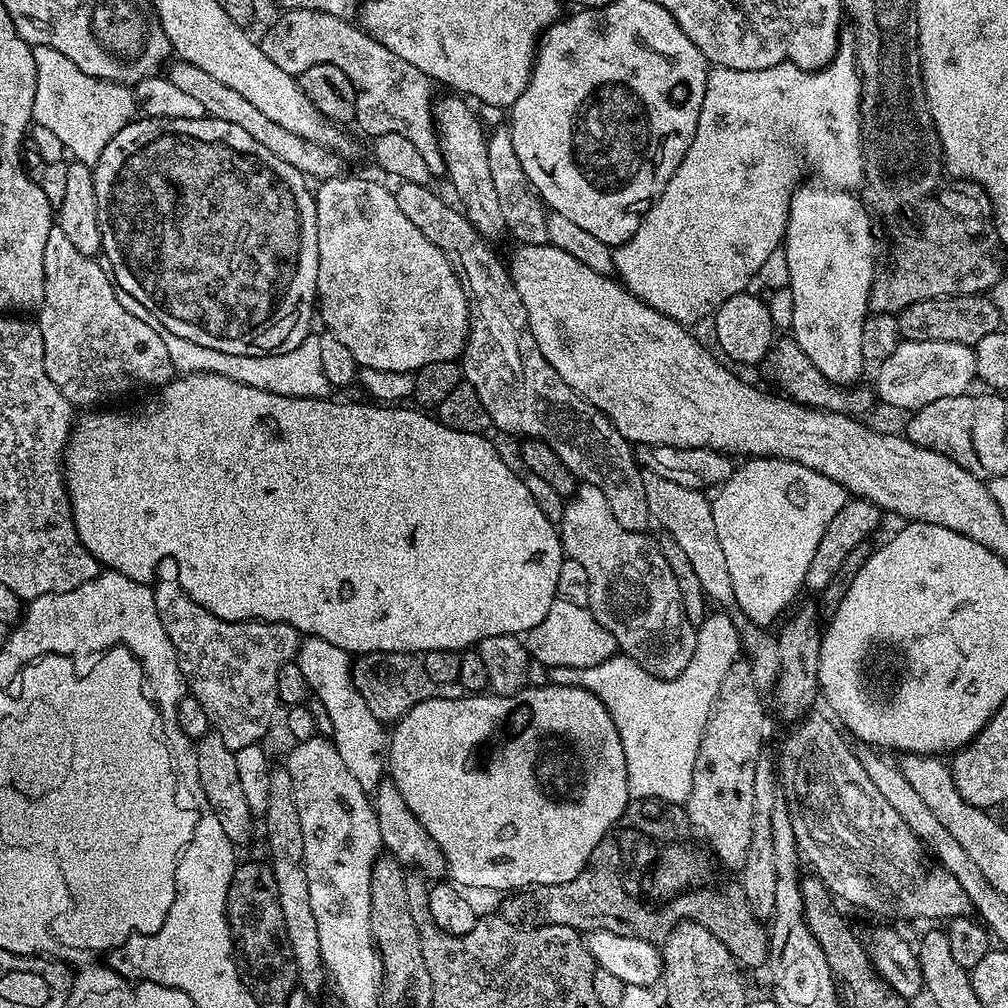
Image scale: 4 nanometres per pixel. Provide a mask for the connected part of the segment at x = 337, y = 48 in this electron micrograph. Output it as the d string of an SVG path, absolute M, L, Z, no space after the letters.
M289 8L283 14L285 16L278 17L265 30L264 40L259 41L260 49L266 54L266 58L270 58L270 62L274 62L274 66L286 70L286 74L297 78L315 64L338 66L338 70L342 70L342 74L346 74L350 78L356 91L355 127L360 127L368 135L368 138L375 138L381 132L402 134L402 138L414 142L414 147L422 153L422 158L425 159L426 166L431 170L433 177L443 177L445 175L444 155L440 149L438 128L434 123L433 81L422 70L418 70L418 66L410 66L410 62L406 62L406 58L398 58L398 54L394 54L394 50L390 50L385 44L375 40L351 19L326 14L322 10L306 10L305 8Z

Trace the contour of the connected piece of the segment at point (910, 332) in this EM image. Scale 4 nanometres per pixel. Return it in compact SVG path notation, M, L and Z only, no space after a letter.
M988 294L926 298L926 302L914 302L914 306L906 306L906 310L896 316L896 321L905 340L958 342L969 346L975 346L981 338L986 338L986 334L994 334L1002 328L998 306L994 306Z

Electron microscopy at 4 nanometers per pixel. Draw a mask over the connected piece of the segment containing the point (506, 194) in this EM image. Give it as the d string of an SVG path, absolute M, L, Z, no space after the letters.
M507 123L500 124L487 133L488 157L490 158L490 174L498 193L498 203L502 209L502 218L506 218L507 235L516 239L517 245L547 244L548 231L546 222L549 213L539 196L536 195L526 178L526 170L522 170L522 162L518 162L518 154L514 154L514 138L511 127Z

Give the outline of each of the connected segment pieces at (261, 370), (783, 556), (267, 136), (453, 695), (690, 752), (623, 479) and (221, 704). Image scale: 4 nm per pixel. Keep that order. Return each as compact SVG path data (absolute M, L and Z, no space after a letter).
M118 291L118 302L134 314L150 330L162 338L162 343L166 346L166 351L170 353L170 362L173 369L180 374L195 374L197 372L209 372L210 374L222 374L226 378L234 378L242 382L244 386L258 386L258 390L270 390L271 393L282 394L286 397L318 397L327 399L332 392L332 387L326 378L322 366L322 357L320 353L320 337L316 334L309 334L298 347L290 352L283 352L280 355L270 356L247 356L246 354L225 354L223 350L214 350L211 346L201 346L198 342L190 342L186 338L178 338L178 334L170 334L134 294L126 294Z
M752 458L733 471L731 478L726 483L719 485L718 491L711 497L712 513L714 514L714 526L718 529L718 542L722 542L722 550L726 553L726 566L730 569L730 582L734 584L734 594L736 595L735 607L741 608L745 612L747 619L751 623L761 626L772 626L776 619L781 619L780 611L783 608L793 607L792 599L799 594L800 588L805 587L804 579L810 570L810 562L814 562L814 550L818 550L818 542L822 542L822 534L826 534L826 526L830 526L830 521L834 519L834 514L842 510L842 506L848 499L850 493L845 490L834 478L826 478L818 470L810 470L798 462L789 460L773 460L771 458Z
M179 58L173 59L167 65L167 68L166 75L168 80L174 82L174 86L179 86L188 96L193 96L202 106L205 114L211 117L211 119L221 120L222 122L234 122L234 126L241 127L246 134L250 134L252 138L261 142L262 146L266 147L266 150L277 155L284 162L290 163L295 169L303 173L305 177L322 181L341 173L342 168L340 166L343 159L332 149L310 142L308 139L304 139L298 134L282 128L278 122L267 118L266 114L262 113L262 110L258 110L256 106L251 105L242 94L238 94L238 90L230 90L230 86L226 86L223 82L218 82L218 78L214 78L214 74L206 74L206 70L198 70L198 66L194 66L190 62Z
M369 652L352 665L353 685L365 700L374 718L383 722L401 720L418 702L427 700L457 700L465 696L462 682L434 682L426 674L426 666L419 655L410 652Z
M708 614L698 625L694 658L690 658L690 666L686 666L686 670L682 670L682 674L672 680L663 680L650 674L641 664L623 654L611 656L606 662L598 662L598 666L554 666L547 669L546 680L549 684L578 686L582 690L590 690L590 694L594 694L604 703L606 710L610 710L614 726L618 726L618 734L622 738L622 750L626 754L629 797L637 800L665 800L668 804L683 805L692 789L694 762L698 758L702 734L718 698L722 678L726 678L730 666L736 664L741 652L740 634L737 625L732 625L731 618Z
M397 183L394 195L398 207L422 234L446 258L456 270L460 285L468 299L468 343L464 346L462 357L463 379L474 390L478 390L478 398L482 398L482 406L490 414L493 425L497 429L509 432L512 436L541 440L553 448L558 458L569 467L577 480L590 486L598 486L602 494L606 494L606 502L610 502L610 510L614 518L618 518L621 526L631 532L643 532L653 519L646 502L646 486L642 482L642 469L636 462L633 445L628 443L622 434L607 420L589 400L583 400L542 358L542 350L538 350L538 342L534 342L534 334L530 330L530 322L526 318L526 306L522 306L522 298L518 298L518 290L514 290L512 273L502 261L496 257L496 252L489 241L482 239L478 230L470 226L463 211L455 203L447 204L436 192L431 192L428 184Z
M179 583L155 585L154 606L156 617L166 626L166 634L176 651L178 666L188 685L191 699L200 703L204 716L209 720L211 731L217 732L230 746L232 752L242 750L242 746L261 743L264 735L272 728L272 719L276 716L276 708L281 707L278 698L278 670L282 666L293 663L302 641L301 633L289 624L269 624L262 620L245 620L235 624L229 620L210 614L194 598L185 594Z

